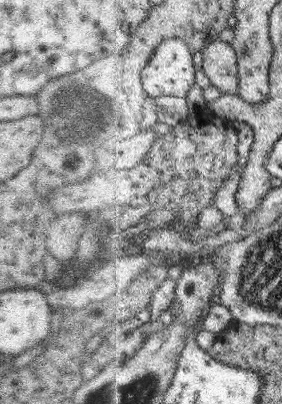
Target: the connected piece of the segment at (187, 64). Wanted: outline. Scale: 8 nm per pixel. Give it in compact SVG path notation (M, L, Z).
M167 39L159 45L154 57L143 71L144 85L152 97L185 98L197 84L195 50L183 39Z

